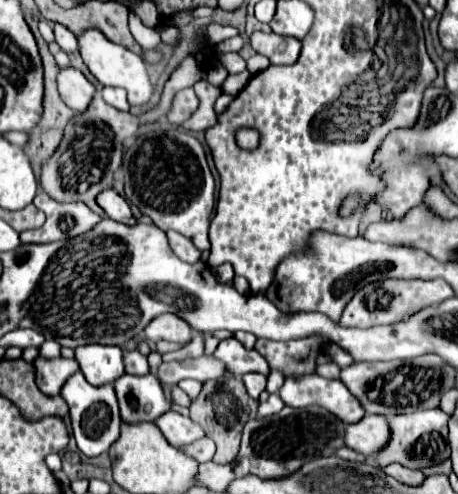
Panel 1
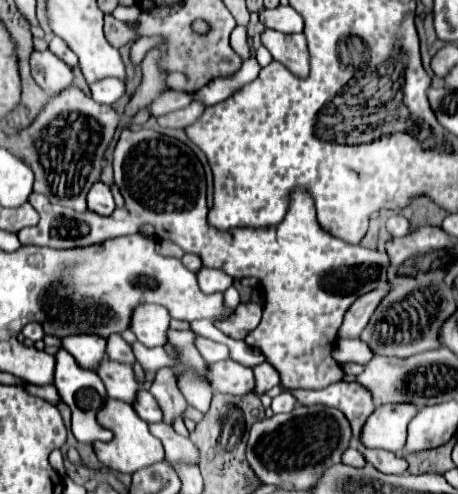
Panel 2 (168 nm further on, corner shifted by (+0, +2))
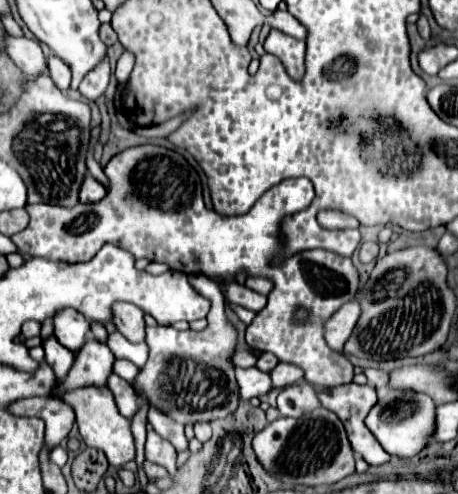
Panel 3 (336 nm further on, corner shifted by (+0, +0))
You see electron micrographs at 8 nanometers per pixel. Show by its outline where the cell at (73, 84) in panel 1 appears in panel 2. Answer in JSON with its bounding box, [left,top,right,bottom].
[30,51,74,95]

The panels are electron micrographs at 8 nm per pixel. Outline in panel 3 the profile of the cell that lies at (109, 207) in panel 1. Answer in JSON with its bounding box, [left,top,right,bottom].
[80,175,106,203]

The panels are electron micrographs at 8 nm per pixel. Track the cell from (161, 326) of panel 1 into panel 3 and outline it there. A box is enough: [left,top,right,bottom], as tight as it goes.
[114,303,146,343]

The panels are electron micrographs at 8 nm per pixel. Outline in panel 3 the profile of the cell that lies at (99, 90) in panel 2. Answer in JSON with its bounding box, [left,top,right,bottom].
[78,61,110,101]

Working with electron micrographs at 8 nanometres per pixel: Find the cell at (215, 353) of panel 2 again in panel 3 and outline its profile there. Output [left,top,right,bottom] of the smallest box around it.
[230,351,256,367]

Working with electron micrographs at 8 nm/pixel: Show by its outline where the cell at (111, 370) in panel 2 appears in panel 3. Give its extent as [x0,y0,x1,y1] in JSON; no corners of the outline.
[54,339,114,393]

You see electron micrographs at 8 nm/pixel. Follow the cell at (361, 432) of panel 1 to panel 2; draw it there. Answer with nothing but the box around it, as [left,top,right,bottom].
[362,405,418,453]

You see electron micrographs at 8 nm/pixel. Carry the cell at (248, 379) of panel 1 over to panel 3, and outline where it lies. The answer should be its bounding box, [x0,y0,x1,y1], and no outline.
[270,363,302,389]

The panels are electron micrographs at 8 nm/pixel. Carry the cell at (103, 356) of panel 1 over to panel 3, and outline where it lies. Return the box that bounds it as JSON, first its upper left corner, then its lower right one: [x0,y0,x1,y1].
[54,311,90,353]

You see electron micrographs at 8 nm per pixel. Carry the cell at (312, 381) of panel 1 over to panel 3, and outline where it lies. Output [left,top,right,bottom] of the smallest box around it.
[318,383,390,467]

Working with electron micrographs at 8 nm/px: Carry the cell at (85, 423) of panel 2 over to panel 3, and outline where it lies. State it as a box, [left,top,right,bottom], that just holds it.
[44,337,74,381]

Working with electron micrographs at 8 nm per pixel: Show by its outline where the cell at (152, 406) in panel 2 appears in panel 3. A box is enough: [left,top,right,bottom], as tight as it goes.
[108,375,140,419]

